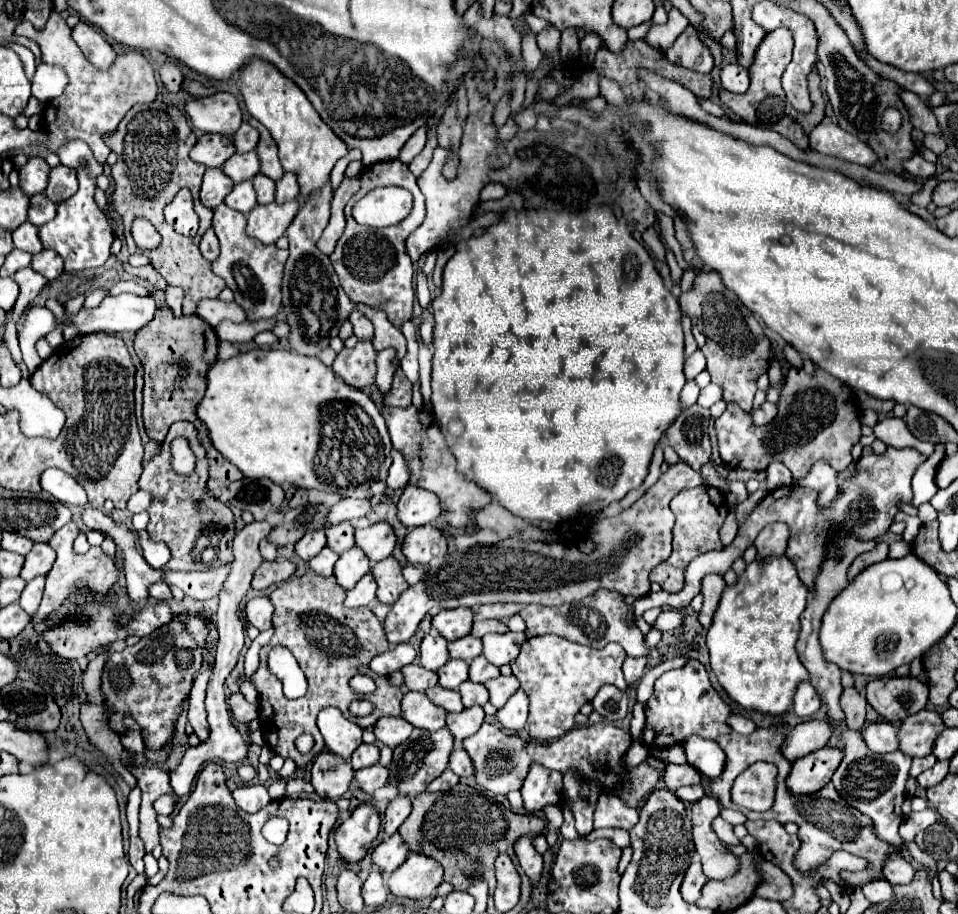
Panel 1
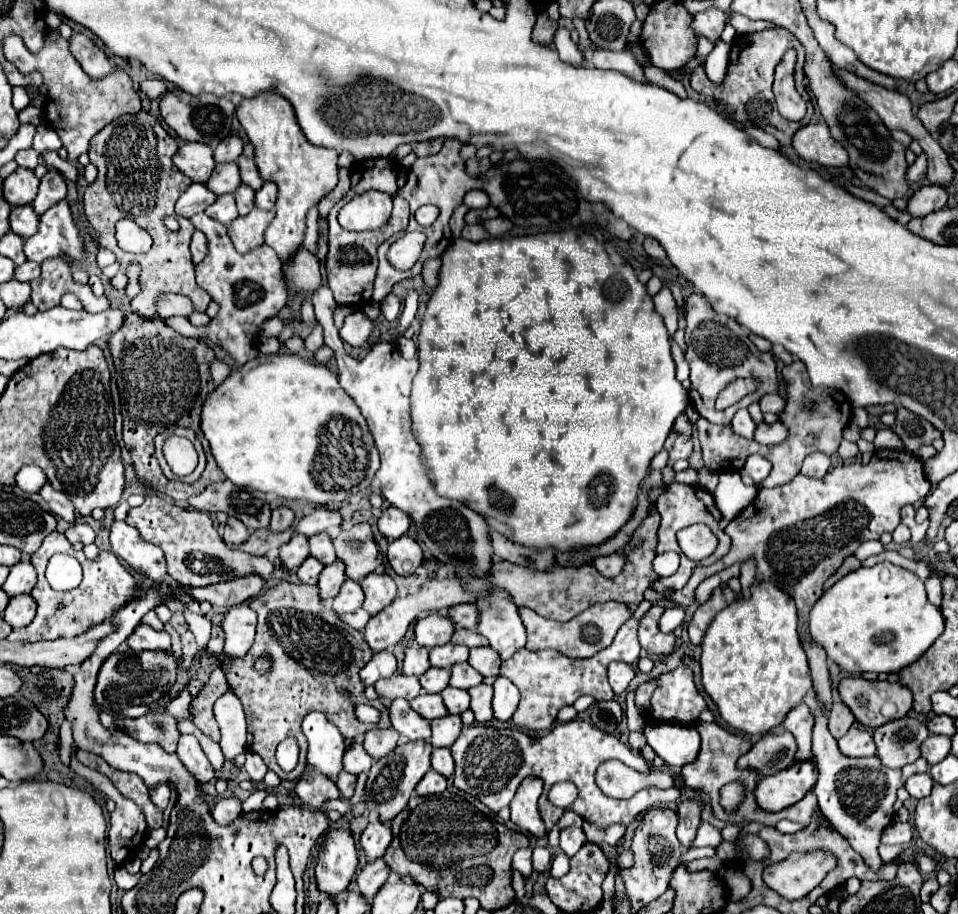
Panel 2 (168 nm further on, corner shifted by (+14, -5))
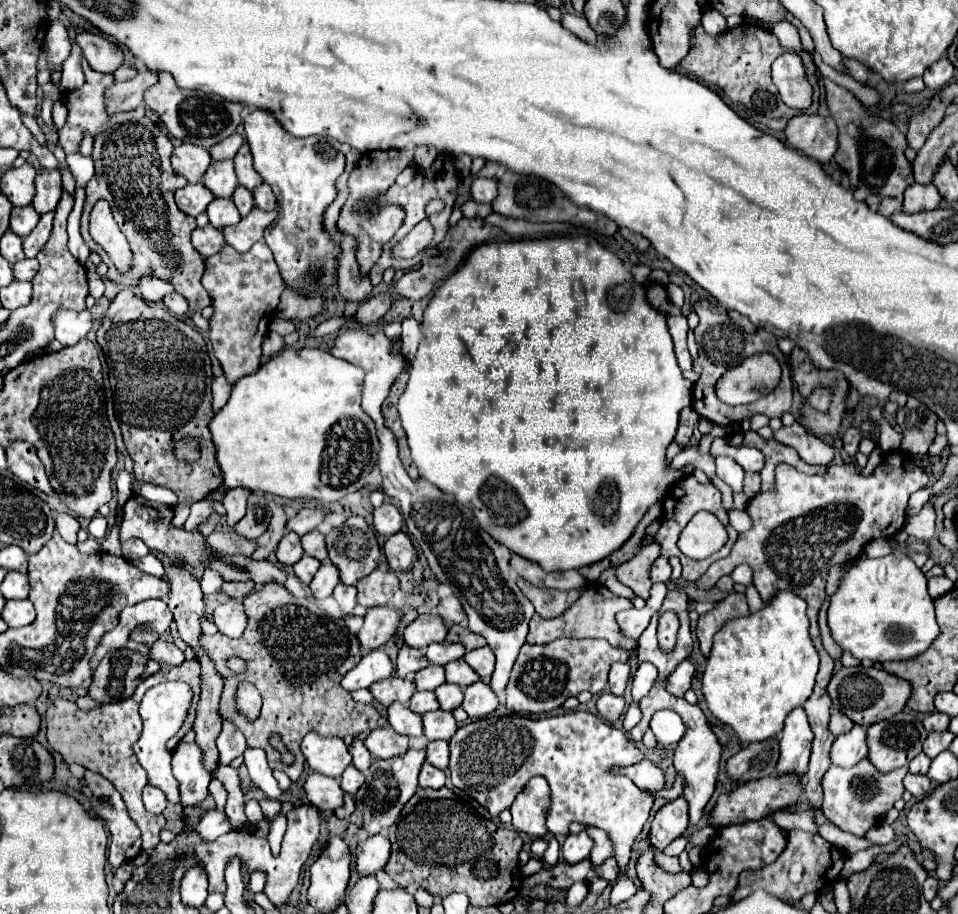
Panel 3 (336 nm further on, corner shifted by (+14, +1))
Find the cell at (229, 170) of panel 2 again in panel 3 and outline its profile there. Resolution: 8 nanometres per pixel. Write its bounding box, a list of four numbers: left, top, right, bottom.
[204,160,238,198]

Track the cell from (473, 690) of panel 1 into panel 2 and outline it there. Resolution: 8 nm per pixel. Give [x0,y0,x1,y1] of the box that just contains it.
[440,688,470,714]

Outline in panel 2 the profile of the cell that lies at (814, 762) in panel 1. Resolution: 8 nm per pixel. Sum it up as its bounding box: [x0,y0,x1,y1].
[756,762,816,812]

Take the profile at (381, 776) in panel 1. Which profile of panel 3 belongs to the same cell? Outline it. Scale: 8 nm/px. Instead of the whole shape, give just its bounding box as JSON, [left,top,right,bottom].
[340,764,364,794]

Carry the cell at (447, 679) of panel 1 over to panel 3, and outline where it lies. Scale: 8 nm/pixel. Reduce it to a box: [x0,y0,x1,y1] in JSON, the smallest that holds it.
[416,666,446,690]

